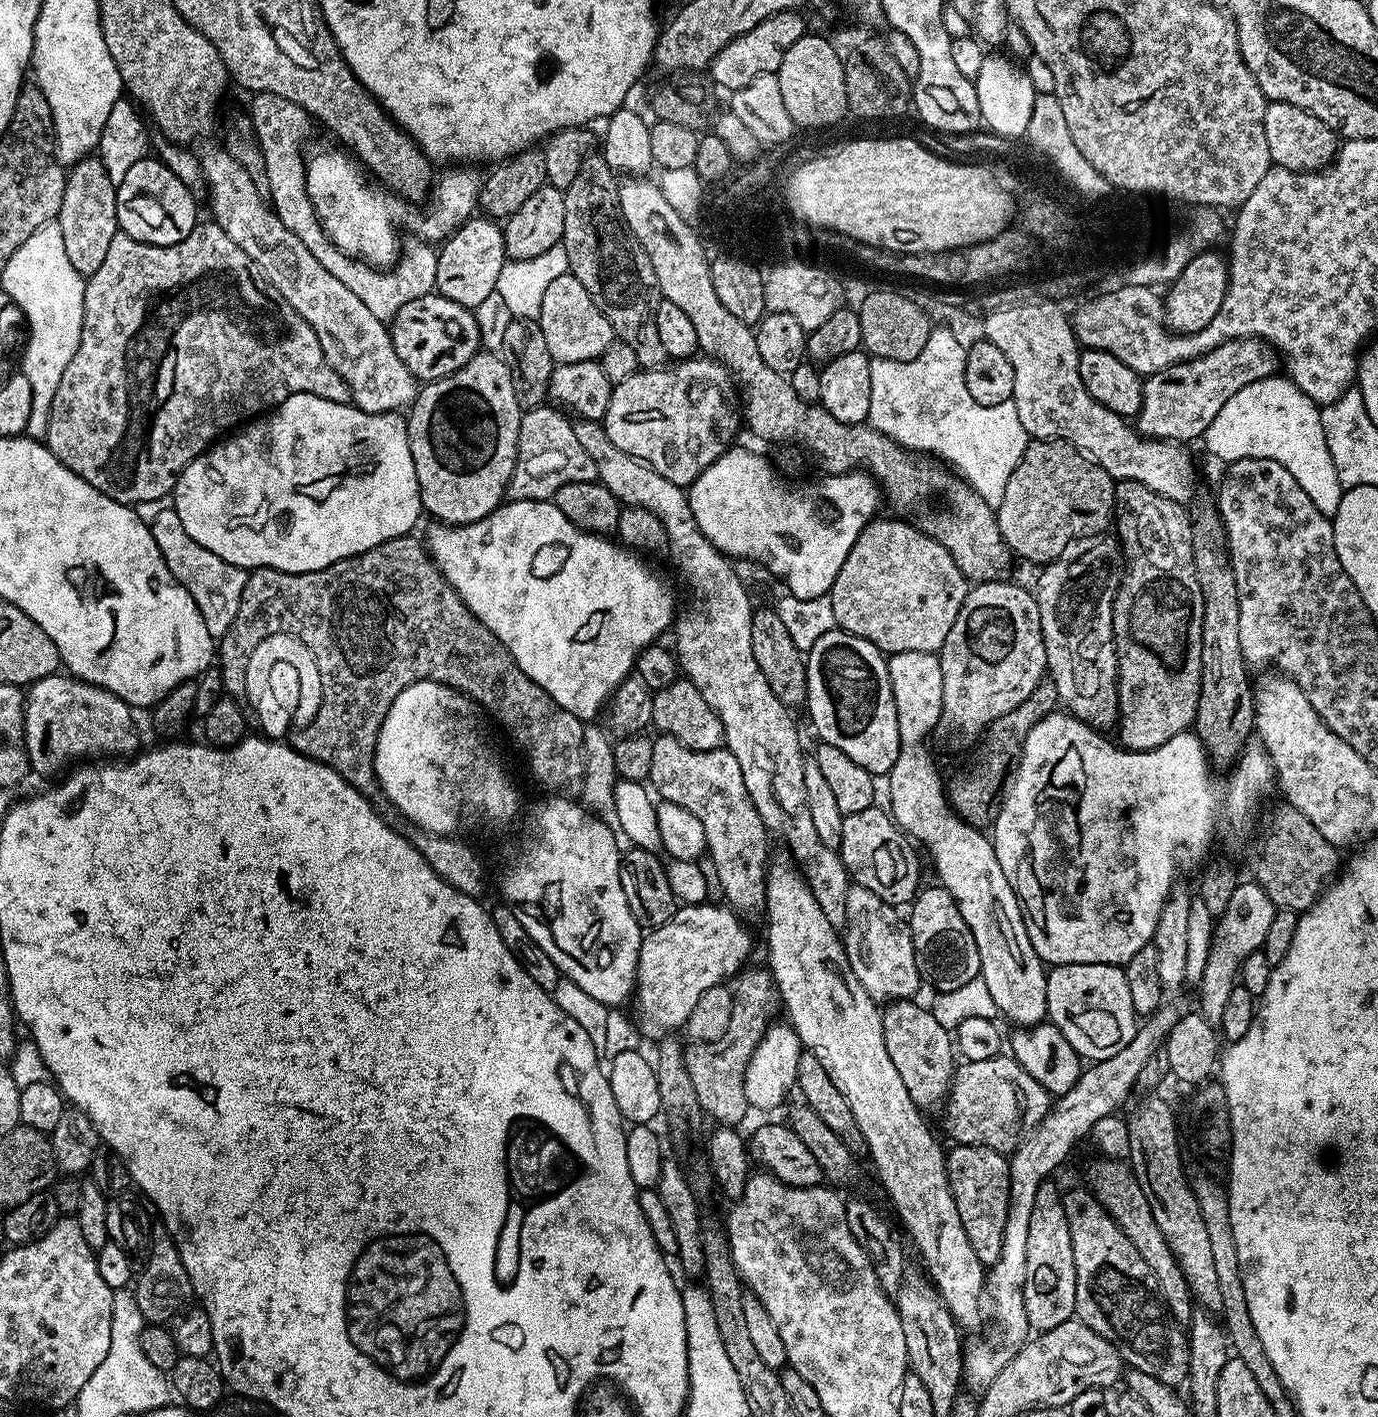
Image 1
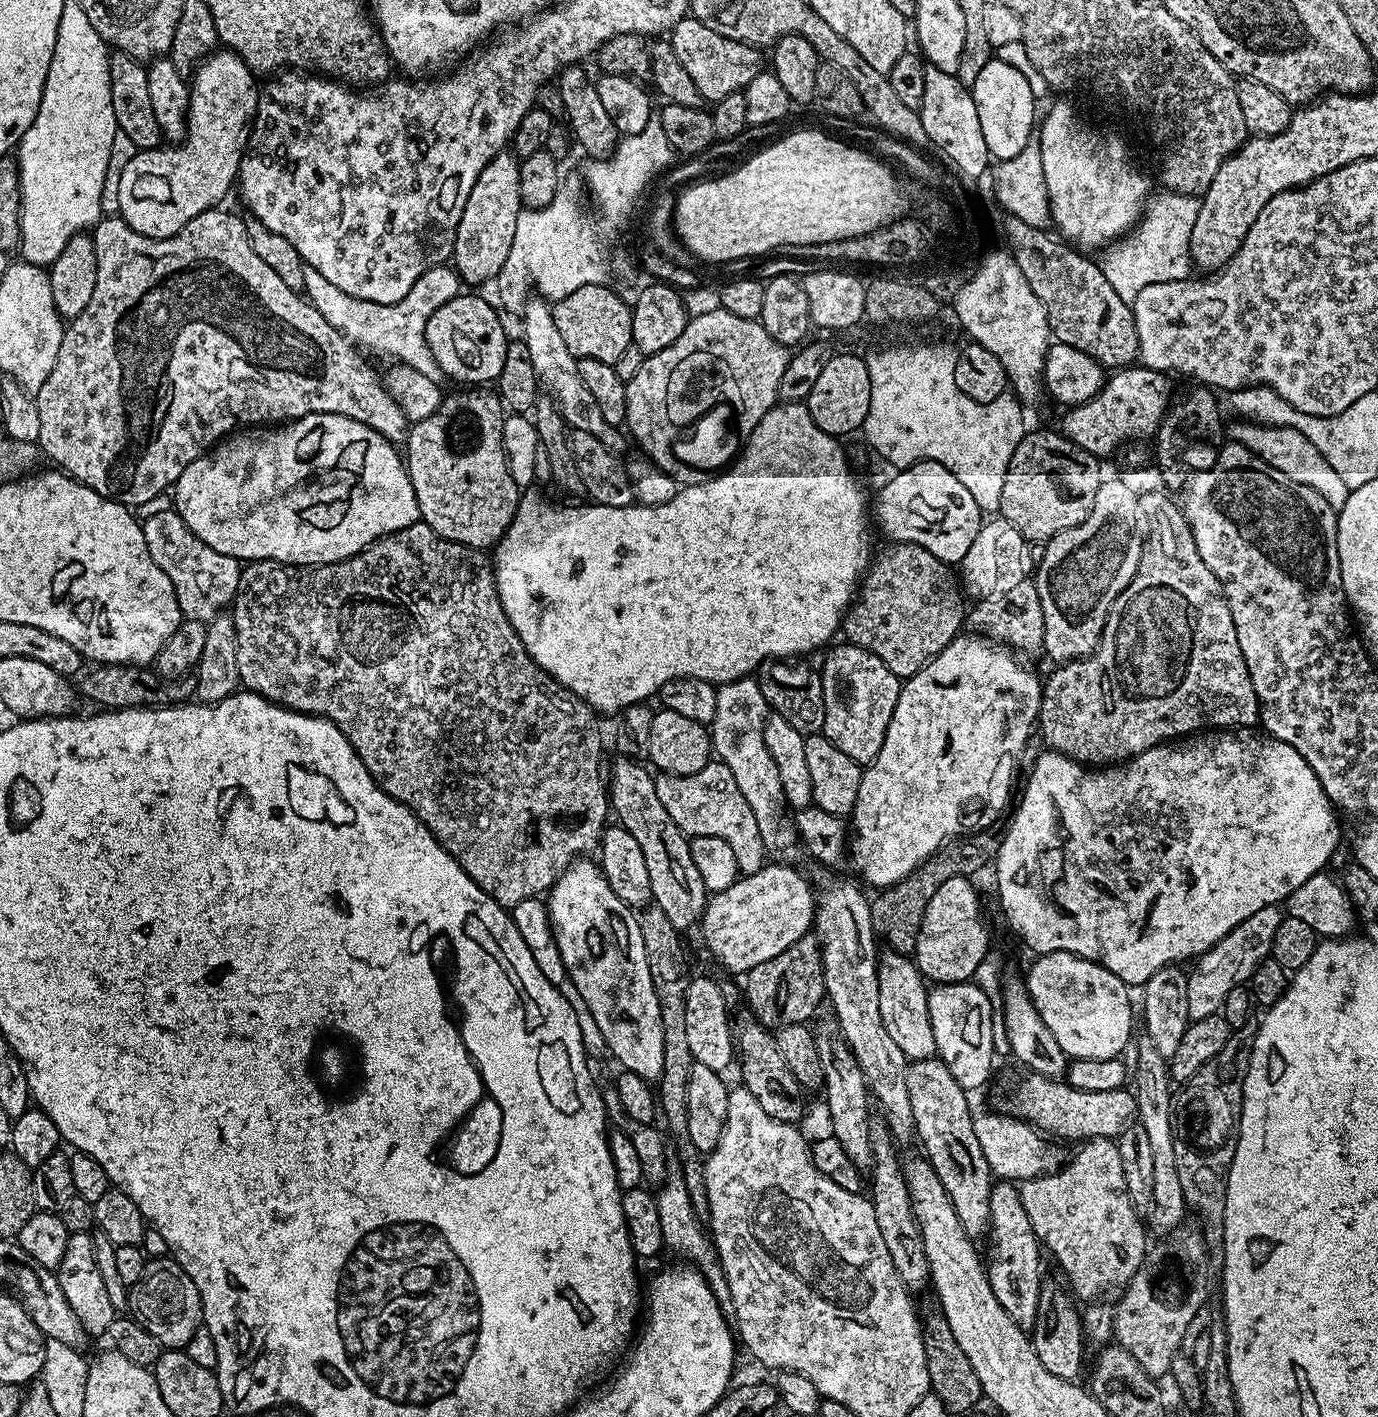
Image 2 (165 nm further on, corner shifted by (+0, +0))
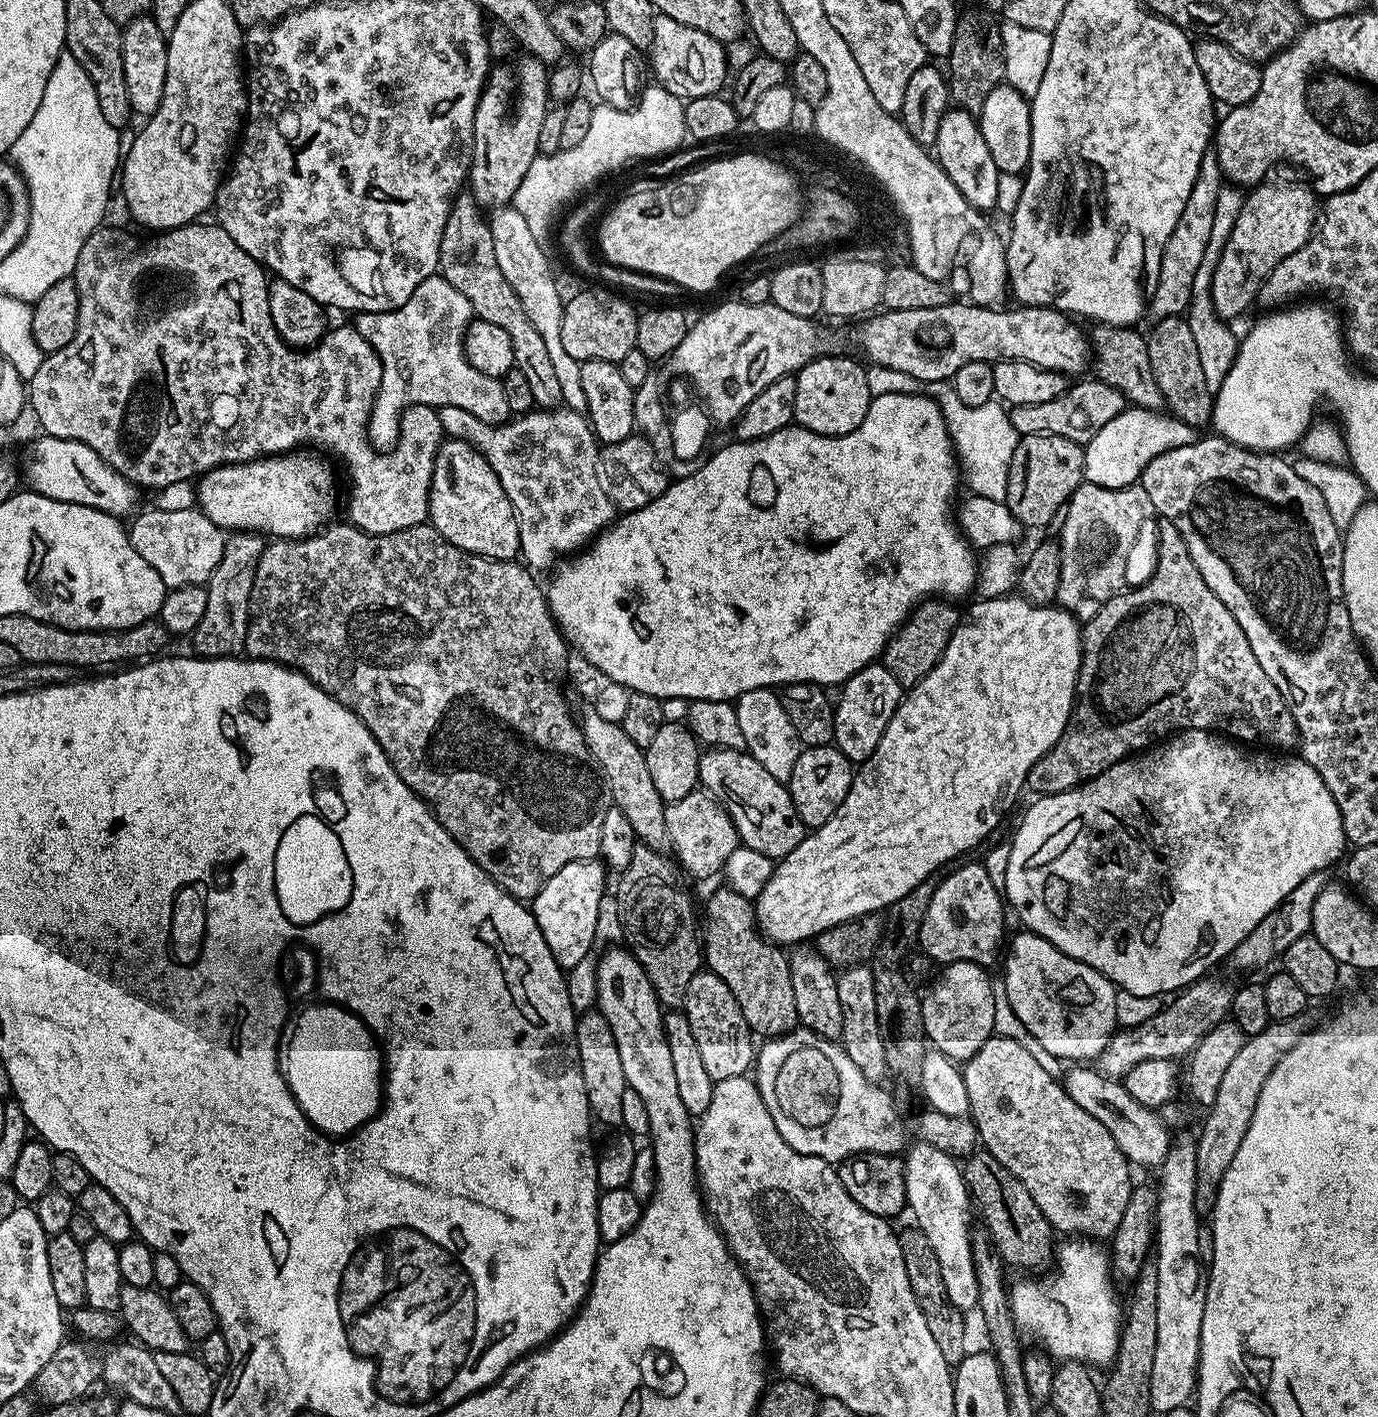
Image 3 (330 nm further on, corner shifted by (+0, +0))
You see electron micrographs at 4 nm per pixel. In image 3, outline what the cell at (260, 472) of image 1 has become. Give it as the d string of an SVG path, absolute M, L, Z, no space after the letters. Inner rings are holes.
M293 450L245 464L211 468L199 477L195 503L210 522L229 533L255 532L285 540L313 535L333 519L336 476L331 466L312 452L315 451Z

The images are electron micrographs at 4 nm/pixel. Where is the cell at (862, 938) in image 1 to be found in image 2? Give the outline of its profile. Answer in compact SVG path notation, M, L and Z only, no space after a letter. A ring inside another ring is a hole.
M888 950L885 953L878 960L878 1010L882 1014L882 1023L909 1062L933 1059L937 1050L931 1030L930 1010L927 1009L929 985L917 970L915 959L903 952Z

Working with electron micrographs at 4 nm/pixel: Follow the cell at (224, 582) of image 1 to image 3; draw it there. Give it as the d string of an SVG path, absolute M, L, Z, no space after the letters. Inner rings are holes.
M196 506L153 507L130 524L128 537L132 548L158 570L158 578L162 578L165 589L206 585L218 562L222 561L225 529L210 522L210 518Z

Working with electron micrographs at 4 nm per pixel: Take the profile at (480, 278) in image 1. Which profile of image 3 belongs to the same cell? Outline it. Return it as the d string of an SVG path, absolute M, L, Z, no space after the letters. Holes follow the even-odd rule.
M529 54L521 55L521 60L516 60L513 64L500 64L487 73L487 80L484 87L480 89L480 101L474 114L474 138L472 139L472 163L468 166L467 183L470 185L470 195L476 199L477 204L484 210L495 210L507 205L518 190L518 185L522 183L522 178L526 178L526 170L530 170L530 162L538 155L538 133L542 130L542 118L549 110L550 101L548 98L548 74L549 69L537 60L535 56Z

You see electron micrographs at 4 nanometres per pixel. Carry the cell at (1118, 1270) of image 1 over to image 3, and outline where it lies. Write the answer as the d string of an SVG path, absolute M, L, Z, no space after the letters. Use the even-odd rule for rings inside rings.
M991 1035L980 1050L963 1061L962 1071L966 1094L970 1098L970 1116L975 1121L979 1143L986 1146L987 1155L993 1156L1026 1190L1042 1210L1057 1233L1079 1234L1084 1238L1110 1238L1126 1214L1126 1202L1134 1187L1128 1173L1130 1163L1124 1156L1110 1130L1088 1114L1064 1090L1059 1079L1046 1074L1029 1051L1012 1038Z

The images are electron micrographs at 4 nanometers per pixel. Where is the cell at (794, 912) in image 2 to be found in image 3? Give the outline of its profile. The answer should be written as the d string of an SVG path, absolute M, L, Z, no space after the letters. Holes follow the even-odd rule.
M1020 594L980 598L977 601L977 604L972 604L968 608L968 624L957 623L942 658L919 682L907 689L906 695L896 707L896 713L892 715L882 734L882 742L878 742L874 754L870 754L870 758L863 760L855 769L850 790L846 798L842 798L842 806L834 810L834 814L823 826L809 831L804 841L794 846L794 850L790 850L790 854L775 861L766 886L762 886L754 901L757 925L761 933L773 944L800 946L847 920L883 913L894 902L898 902L898 898L906 898L906 894L910 894L914 886L935 877L935 872L943 864L951 865L951 860L955 856L978 847L999 826L1004 811L1015 802L1020 788L1022 792L1034 762L1038 762L1038 758L1042 758L1042 754L1046 754L1054 746L1054 742L1058 742L1072 713L1072 703L1076 700L1076 679L1080 673L1082 658L1081 625L1066 609L1034 604Z

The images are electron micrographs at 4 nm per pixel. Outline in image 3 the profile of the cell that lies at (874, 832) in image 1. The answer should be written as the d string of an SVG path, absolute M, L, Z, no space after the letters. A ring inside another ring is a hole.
M729 748L703 751L699 778L701 787L727 810L743 847L758 850L758 854L775 862L804 841L806 829L798 818L798 810L794 810L787 787L778 778L773 778L747 751Z

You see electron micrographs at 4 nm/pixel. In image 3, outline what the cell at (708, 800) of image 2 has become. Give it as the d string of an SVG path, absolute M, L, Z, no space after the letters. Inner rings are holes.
M704 790L686 794L686 798L667 805L664 813L671 851L676 851L679 867L683 871L685 868L696 880L708 880L715 872L717 875L728 856L741 847L740 836L727 810Z

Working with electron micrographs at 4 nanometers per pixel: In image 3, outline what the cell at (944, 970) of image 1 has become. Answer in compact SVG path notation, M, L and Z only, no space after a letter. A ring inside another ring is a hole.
M983 863L964 864L961 868L955 868L951 869L953 872L944 881L941 879L937 883L920 927L919 947L924 947L923 955L929 961L937 960L940 966L958 962L991 966L996 955L997 960L1001 955L1006 940L1003 920L1006 904L1002 892L995 888Z

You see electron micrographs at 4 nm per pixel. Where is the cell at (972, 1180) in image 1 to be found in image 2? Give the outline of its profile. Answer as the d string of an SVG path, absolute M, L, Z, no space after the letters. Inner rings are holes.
M993 1183L989 1204L992 1261L989 1259L986 1264L988 1281L994 1290L994 1298L998 1298L1002 1310L1006 1310L1006 1314L1010 1314L1010 1318L1014 1318L1014 1322L1019 1328L1028 1330L1035 1325L1036 1315L1040 1313L1040 1290L1042 1287L1042 1279L1040 1280L1040 1252L1042 1253L1042 1245L1040 1241L1036 1239L1034 1230L1030 1226L1030 1217L1026 1214L1026 1206L1022 1206L1020 1189L1015 1183Z

